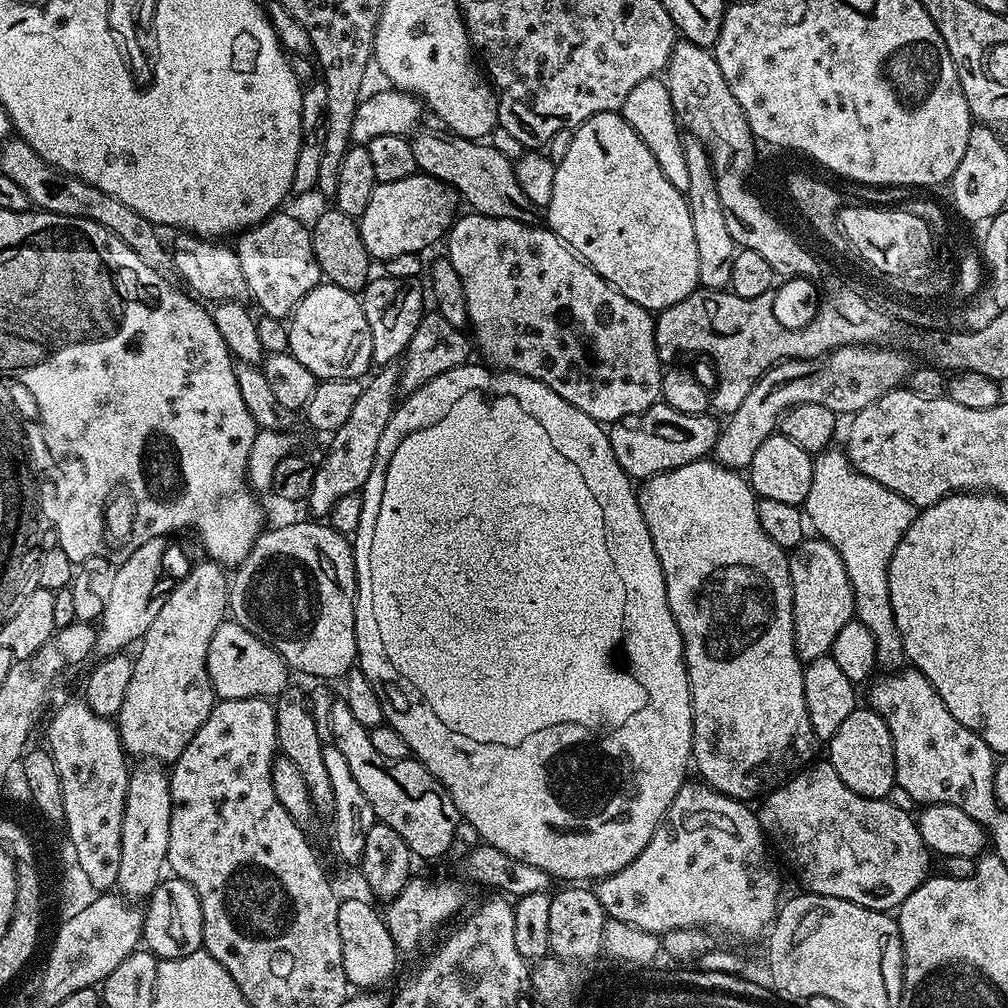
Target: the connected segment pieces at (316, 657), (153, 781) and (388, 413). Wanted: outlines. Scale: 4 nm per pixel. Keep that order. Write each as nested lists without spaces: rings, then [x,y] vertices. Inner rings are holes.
[[[315,519],[300,520],[297,524],[284,524],[281,528],[269,527],[261,531],[260,536],[252,545],[250,554],[235,569],[234,575],[230,580],[230,591],[228,593],[228,602],[230,605],[231,619],[237,624],[241,624],[250,634],[261,636],[268,645],[273,648],[278,655],[288,663],[289,669],[293,673],[301,672],[304,676],[317,676],[320,680],[332,680],[347,676],[348,672],[357,663],[356,658],[356,574],[354,554],[349,537],[342,532],[336,532],[332,529],[331,523],[317,522]]]
[[[140,762],[137,765],[128,774],[126,806],[122,814],[122,859],[118,865],[116,883],[119,895],[132,902],[151,896],[165,875],[172,813],[169,773],[156,762]]]
[[[399,363],[385,364],[371,373],[370,379],[364,384],[362,394],[358,394],[354,411],[346,417],[342,426],[338,426],[336,432],[331,433],[329,440],[332,441],[328,444],[328,453],[316,464],[314,486],[310,486],[310,494],[306,501],[306,507],[313,512],[309,512],[313,517],[327,517],[338,498],[346,498],[346,494],[363,489],[375,464],[379,439],[382,438],[383,431],[386,430],[387,423],[397,408],[396,392],[400,391]]]

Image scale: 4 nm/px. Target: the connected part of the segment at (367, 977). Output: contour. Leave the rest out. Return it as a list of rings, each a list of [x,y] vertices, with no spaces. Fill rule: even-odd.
[[[341,899],[338,906],[338,938],[342,942],[342,966],[346,970],[346,978],[349,985],[356,990],[376,990],[379,984],[384,984],[396,972],[396,956],[398,949],[394,938],[388,929],[388,923],[384,921],[379,911],[375,912],[364,900]]]

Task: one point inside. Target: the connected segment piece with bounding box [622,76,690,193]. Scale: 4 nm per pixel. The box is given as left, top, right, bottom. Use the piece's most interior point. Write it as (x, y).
(648, 110)

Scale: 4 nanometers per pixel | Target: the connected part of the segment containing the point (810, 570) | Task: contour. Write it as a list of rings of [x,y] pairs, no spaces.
[[[806,538],[788,552],[788,569],[792,583],[792,613],[794,614],[794,650],[802,662],[829,655],[834,638],[846,622],[854,619],[856,607],[846,566],[830,542]]]

